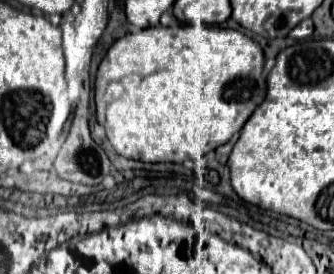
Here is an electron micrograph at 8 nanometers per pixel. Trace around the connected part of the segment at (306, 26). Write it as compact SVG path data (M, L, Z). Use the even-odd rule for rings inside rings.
M305 19L305 21L301 21L301 25L297 25L291 31L291 37L293 39L303 39L303 37L309 37L311 33L313 33L313 21L311 19Z

